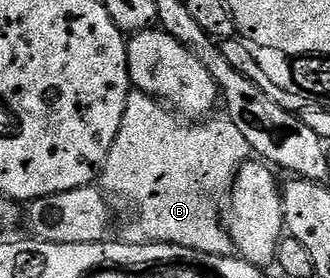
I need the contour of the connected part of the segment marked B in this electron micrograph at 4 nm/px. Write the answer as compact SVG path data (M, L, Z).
M131 90L124 105L120 131L116 133L116 141L112 141L112 149L108 149L106 162L100 168L101 190L109 193L115 200L122 199L127 213L130 214L130 224L120 235L121 242L167 243L180 245L184 249L196 249L209 255L229 255L234 251L234 243L220 218L218 199L227 198L238 170L251 158L250 146L248 141L244 141L240 129L232 125L225 113L215 114L201 125L191 126L194 127L191 131L181 127L177 121L179 122L159 100L140 90Z

